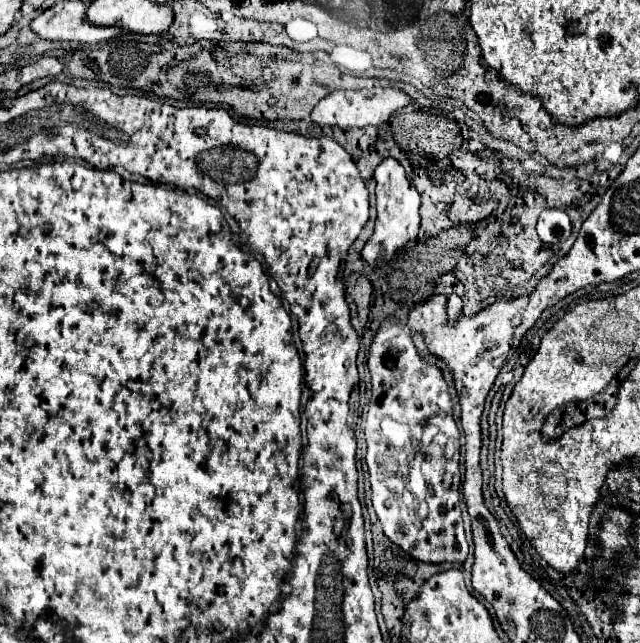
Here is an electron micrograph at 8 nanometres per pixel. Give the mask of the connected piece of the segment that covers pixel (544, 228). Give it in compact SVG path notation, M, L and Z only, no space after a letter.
M548 208L542 210L538 218L538 236L544 244L558 244L564 242L572 232L572 224L564 210Z

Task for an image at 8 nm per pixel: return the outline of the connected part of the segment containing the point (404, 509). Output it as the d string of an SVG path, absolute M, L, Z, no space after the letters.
M386 320L382 322L378 334L372 340L370 346L370 358L368 358L368 370L372 376L372 396L370 396L370 408L366 416L366 464L370 470L370 486L372 486L372 506L378 514L378 520L382 524L384 534L400 546L406 554L420 562L456 562L464 564L468 558L468 542L464 536L464 526L462 526L462 514L460 514L460 480L452 480L452 484L446 488L442 482L442 470L434 472L432 464L422 462L422 472L426 480L426 500L418 500L408 490L408 480L410 480L410 470L414 466L414 460L420 452L422 444L422 430L432 418L448 418L450 410L450 394L448 386L442 380L442 372L434 364L426 364L414 344L406 328L398 324L398 320Z

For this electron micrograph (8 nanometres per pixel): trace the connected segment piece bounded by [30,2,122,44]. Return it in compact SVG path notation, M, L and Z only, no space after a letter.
M56 2L30 22L32 32L44 40L74 40L82 44L98 44L118 36L120 28L96 28L84 18L82 2Z

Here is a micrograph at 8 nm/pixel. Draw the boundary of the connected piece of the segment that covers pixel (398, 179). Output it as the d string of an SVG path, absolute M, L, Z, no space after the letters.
M386 158L376 166L376 226L374 234L362 250L362 260L368 266L380 266L394 258L410 240L416 240L420 228L420 194L408 178L408 172L394 158Z

